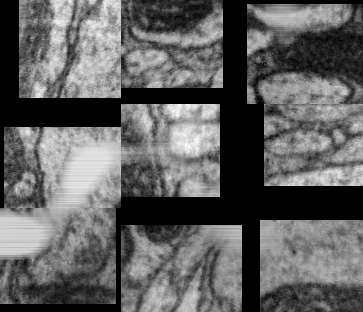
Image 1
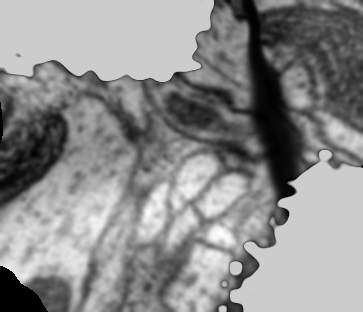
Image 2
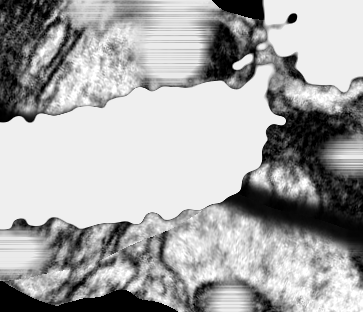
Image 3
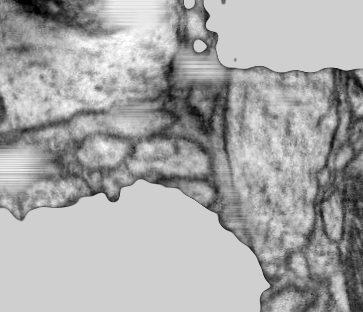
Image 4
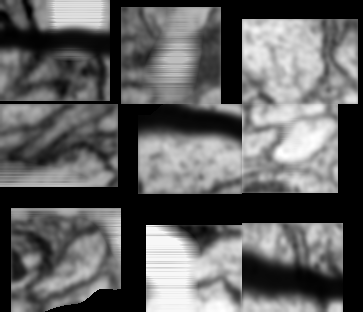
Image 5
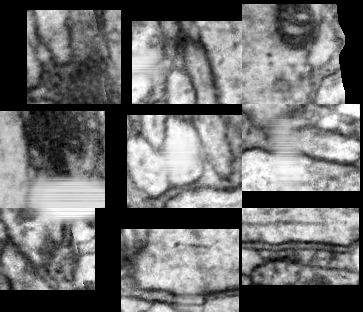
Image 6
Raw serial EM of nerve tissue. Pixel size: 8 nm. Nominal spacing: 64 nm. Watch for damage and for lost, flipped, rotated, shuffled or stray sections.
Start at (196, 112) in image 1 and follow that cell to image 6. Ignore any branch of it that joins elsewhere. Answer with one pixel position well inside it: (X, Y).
(148, 168)

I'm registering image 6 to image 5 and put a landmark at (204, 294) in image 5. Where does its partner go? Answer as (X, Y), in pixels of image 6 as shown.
(19, 179)

